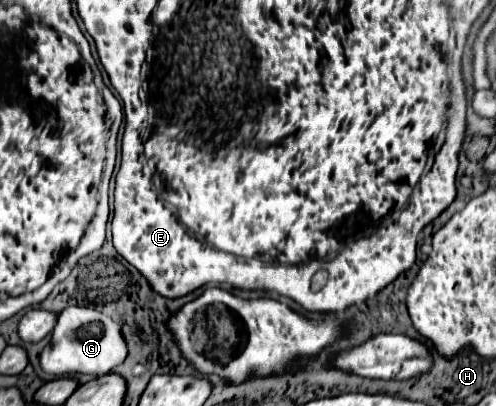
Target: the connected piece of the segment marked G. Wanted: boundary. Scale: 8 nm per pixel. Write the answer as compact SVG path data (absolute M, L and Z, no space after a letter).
M69 306L65 308L51 332L51 344L39 354L39 366L45 374L55 378L69 378L75 374L101 376L117 368L127 356L127 344L121 336L121 326L97 308Z

